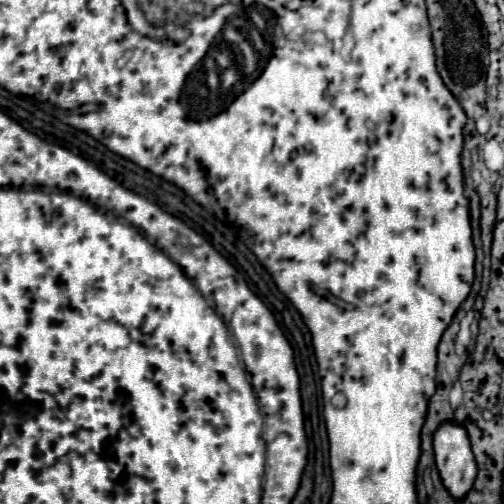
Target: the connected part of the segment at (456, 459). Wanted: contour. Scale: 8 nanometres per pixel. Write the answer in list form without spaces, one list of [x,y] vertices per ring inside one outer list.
[[[454,420],[440,424],[434,432],[434,454],[444,486],[454,498],[464,498],[478,472],[470,440],[466,440],[466,428],[454,424]]]

